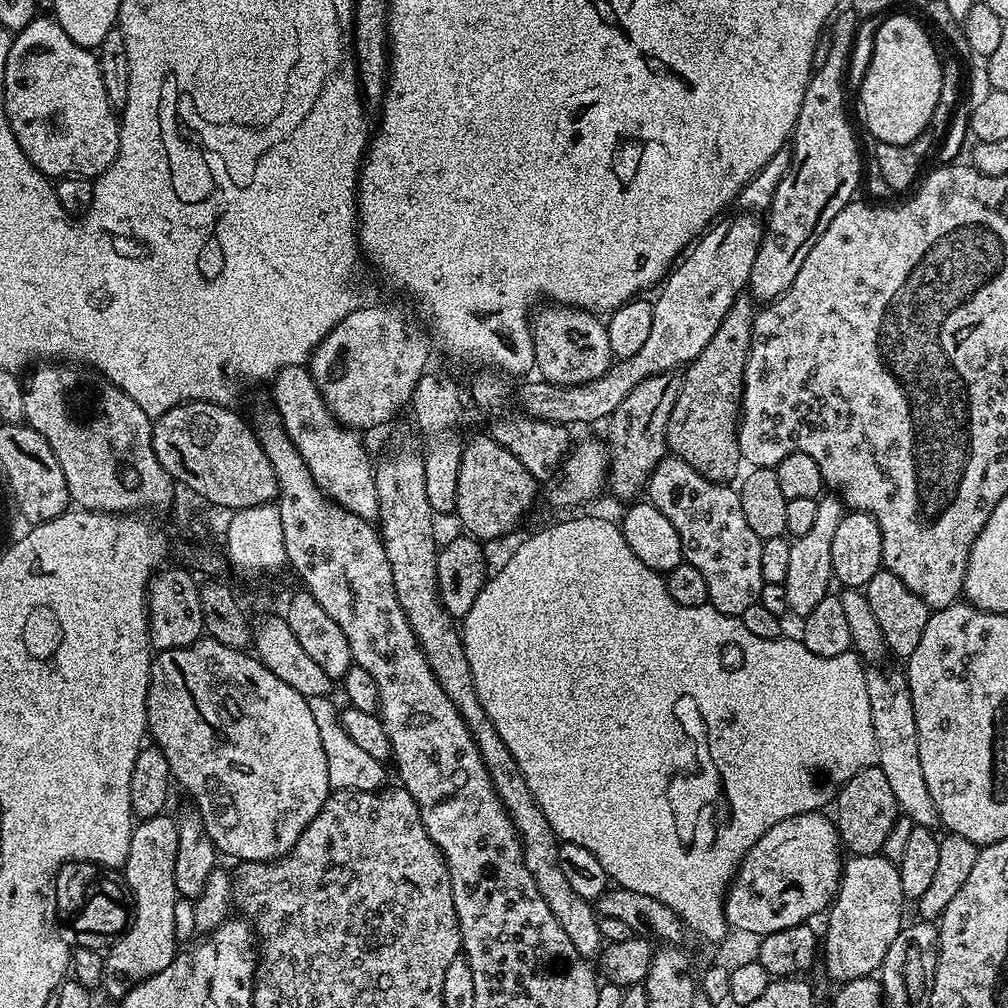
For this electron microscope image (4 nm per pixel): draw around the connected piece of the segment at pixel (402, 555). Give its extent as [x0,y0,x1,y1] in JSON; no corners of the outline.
[374,435,606,958]

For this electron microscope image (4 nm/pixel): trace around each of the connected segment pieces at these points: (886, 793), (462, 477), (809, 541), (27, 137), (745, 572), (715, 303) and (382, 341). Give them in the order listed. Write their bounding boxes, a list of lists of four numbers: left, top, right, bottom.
[[834,766,901,856],[454,435,538,541],[783,494,846,618],[2,14,120,178],[646,454,765,617],[520,210,765,424],[310,304,429,430]]

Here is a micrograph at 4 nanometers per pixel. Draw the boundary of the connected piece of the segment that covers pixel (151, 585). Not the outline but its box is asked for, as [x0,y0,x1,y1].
[148,567,205,652]

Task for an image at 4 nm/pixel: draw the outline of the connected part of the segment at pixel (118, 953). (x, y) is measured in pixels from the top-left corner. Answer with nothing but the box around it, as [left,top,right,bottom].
[103,814,178,998]

